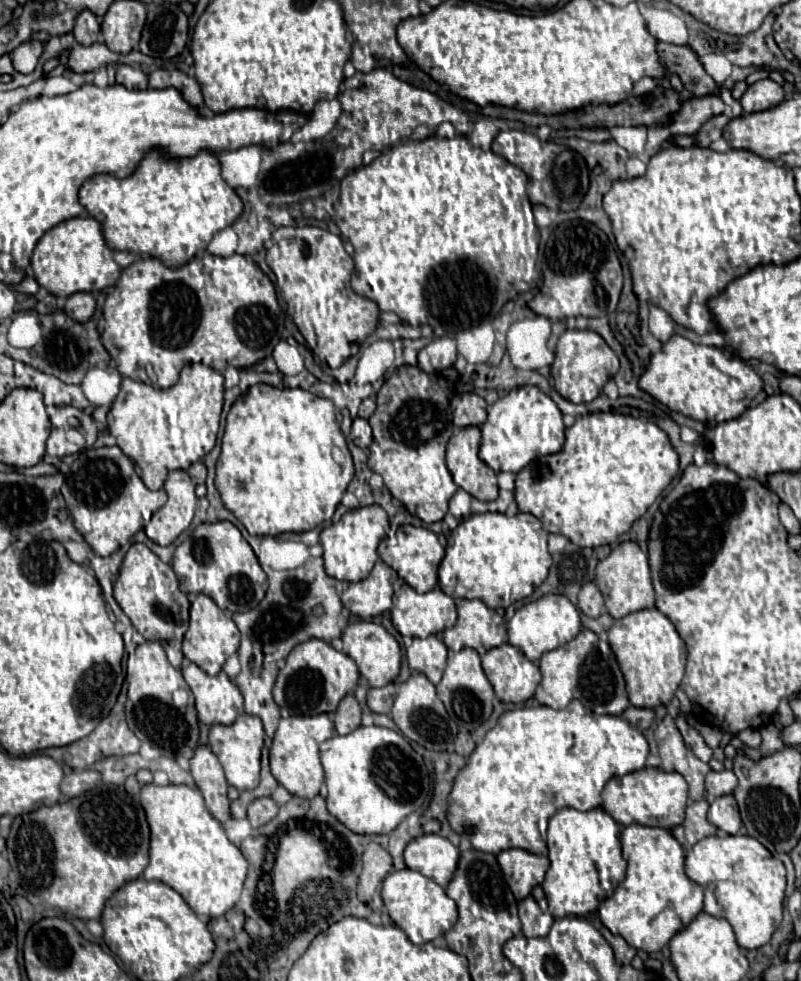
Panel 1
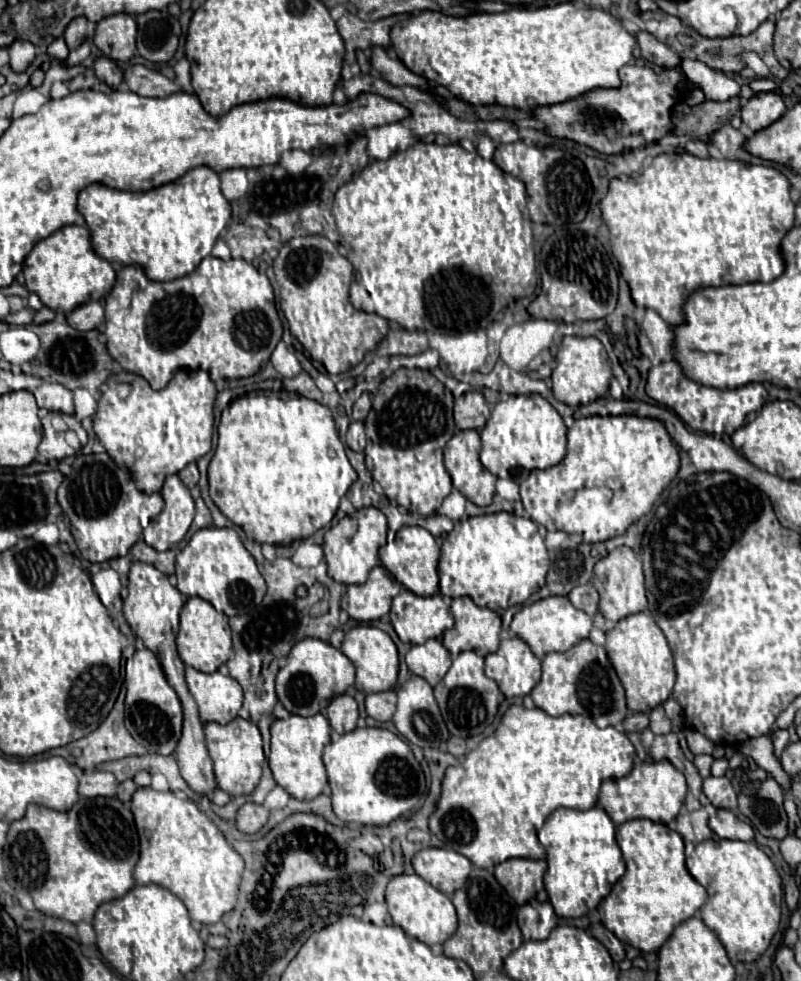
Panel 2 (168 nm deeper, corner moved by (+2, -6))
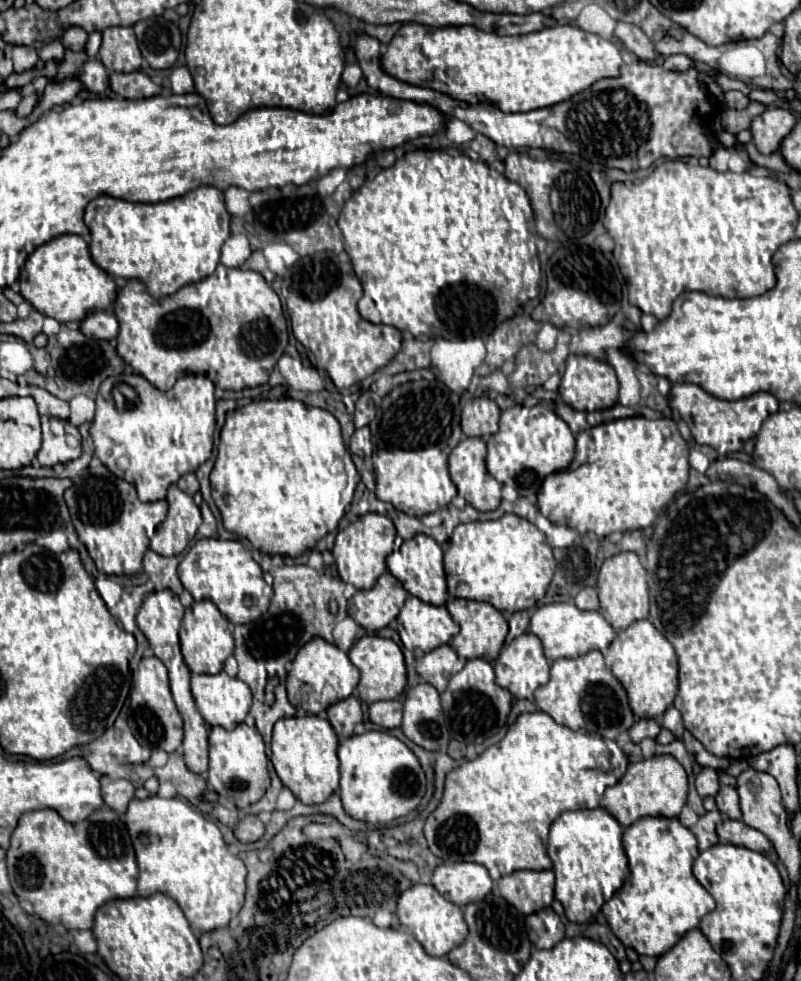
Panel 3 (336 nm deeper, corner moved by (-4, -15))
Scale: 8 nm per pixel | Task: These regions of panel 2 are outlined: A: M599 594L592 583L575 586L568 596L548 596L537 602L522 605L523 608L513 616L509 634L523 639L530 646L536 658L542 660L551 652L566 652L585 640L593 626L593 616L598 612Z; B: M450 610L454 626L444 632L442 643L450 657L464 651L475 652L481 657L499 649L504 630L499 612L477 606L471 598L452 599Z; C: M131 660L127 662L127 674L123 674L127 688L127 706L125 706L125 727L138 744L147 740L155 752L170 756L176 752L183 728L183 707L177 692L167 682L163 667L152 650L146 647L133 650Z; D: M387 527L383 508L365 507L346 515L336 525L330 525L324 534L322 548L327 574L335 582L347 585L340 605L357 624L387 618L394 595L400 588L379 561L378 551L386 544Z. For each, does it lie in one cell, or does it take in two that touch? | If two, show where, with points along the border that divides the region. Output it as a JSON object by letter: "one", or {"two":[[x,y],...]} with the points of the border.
{"A":{"two":[[568,596],[568,599],[577,608],[584,610],[592,617]]},"B":"one","C":"one","D":{"two":[[379,565],[368,574],[362,583],[347,585]]}}

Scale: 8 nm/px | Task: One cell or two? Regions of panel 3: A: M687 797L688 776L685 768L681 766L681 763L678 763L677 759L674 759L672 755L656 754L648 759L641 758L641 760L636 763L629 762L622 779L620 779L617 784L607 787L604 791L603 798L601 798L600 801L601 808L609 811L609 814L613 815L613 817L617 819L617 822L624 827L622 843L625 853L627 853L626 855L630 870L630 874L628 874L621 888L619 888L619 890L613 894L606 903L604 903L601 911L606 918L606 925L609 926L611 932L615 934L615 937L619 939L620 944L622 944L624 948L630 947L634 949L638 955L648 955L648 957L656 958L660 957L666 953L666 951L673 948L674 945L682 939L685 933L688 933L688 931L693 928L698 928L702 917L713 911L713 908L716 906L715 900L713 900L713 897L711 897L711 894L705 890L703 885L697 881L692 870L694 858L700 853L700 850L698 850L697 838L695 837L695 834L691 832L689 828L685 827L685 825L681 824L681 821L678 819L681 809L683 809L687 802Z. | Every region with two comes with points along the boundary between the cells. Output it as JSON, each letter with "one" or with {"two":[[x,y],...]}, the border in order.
{"A":{"two":[[677,818],[675,816],[643,816],[624,827]]}}

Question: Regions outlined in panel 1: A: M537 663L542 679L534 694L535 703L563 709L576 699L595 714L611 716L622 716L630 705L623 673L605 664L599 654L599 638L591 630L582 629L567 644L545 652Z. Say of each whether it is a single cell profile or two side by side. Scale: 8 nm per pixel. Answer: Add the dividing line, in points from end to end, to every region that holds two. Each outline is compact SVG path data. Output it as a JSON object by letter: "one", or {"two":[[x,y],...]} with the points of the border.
{"A":"one"}

